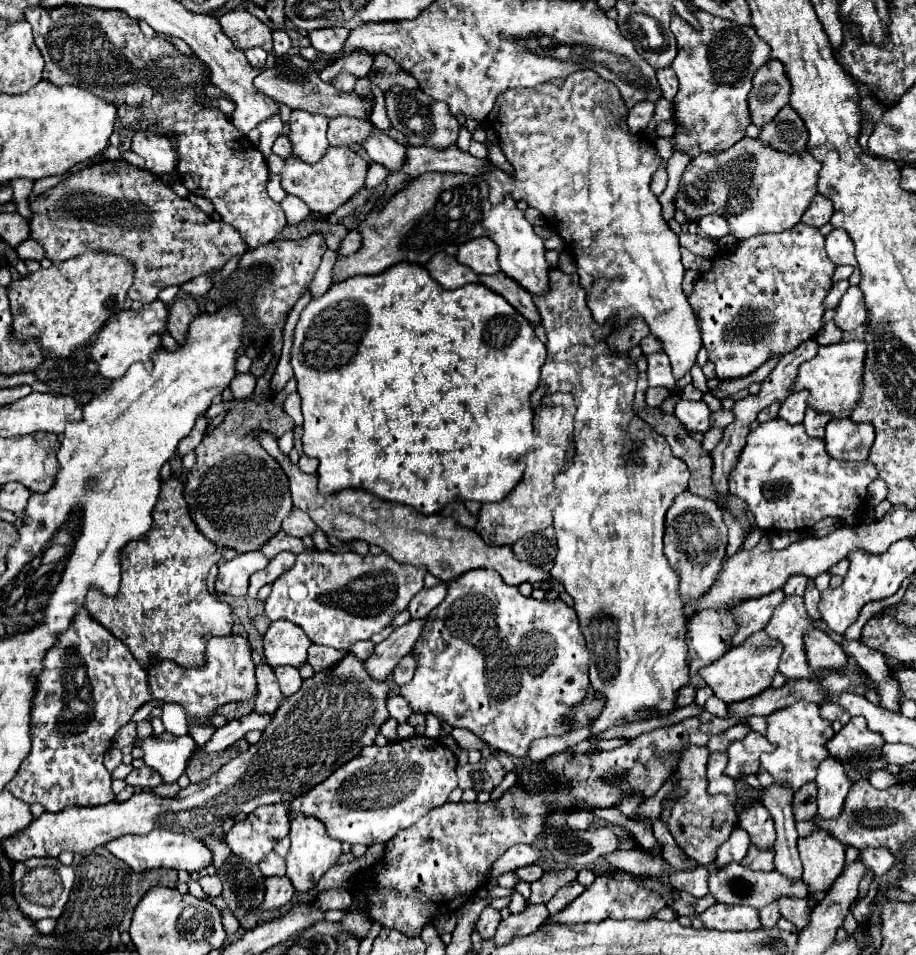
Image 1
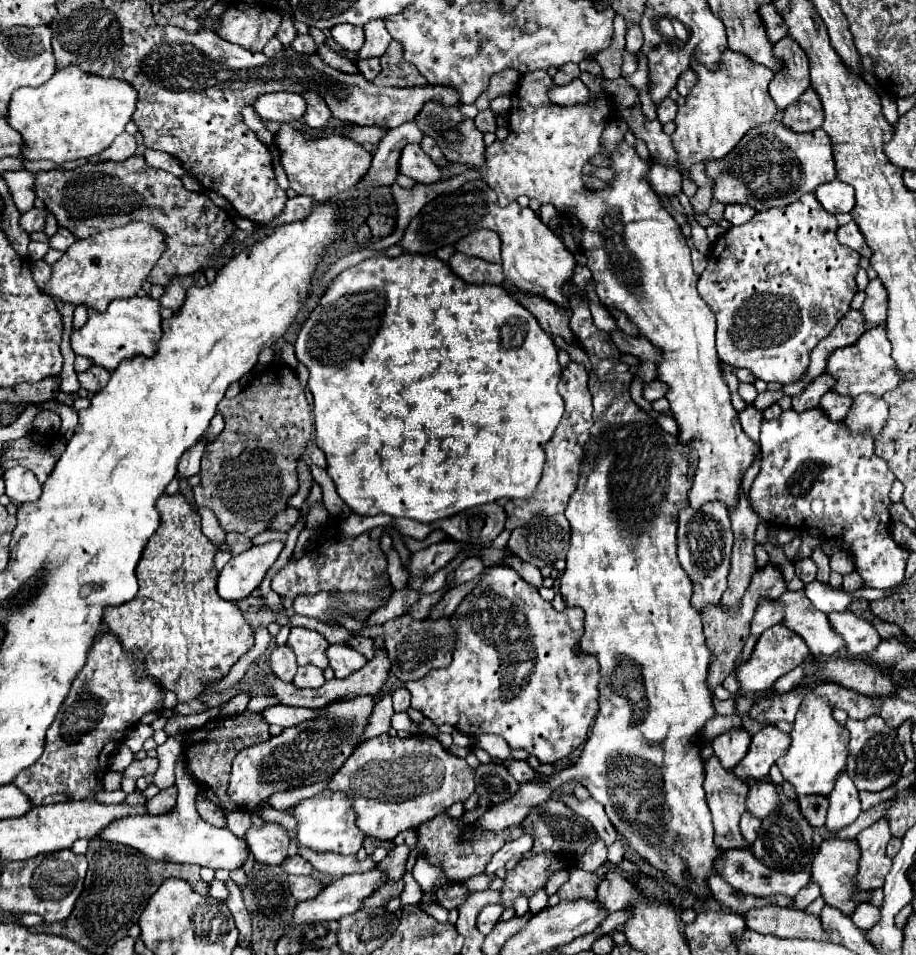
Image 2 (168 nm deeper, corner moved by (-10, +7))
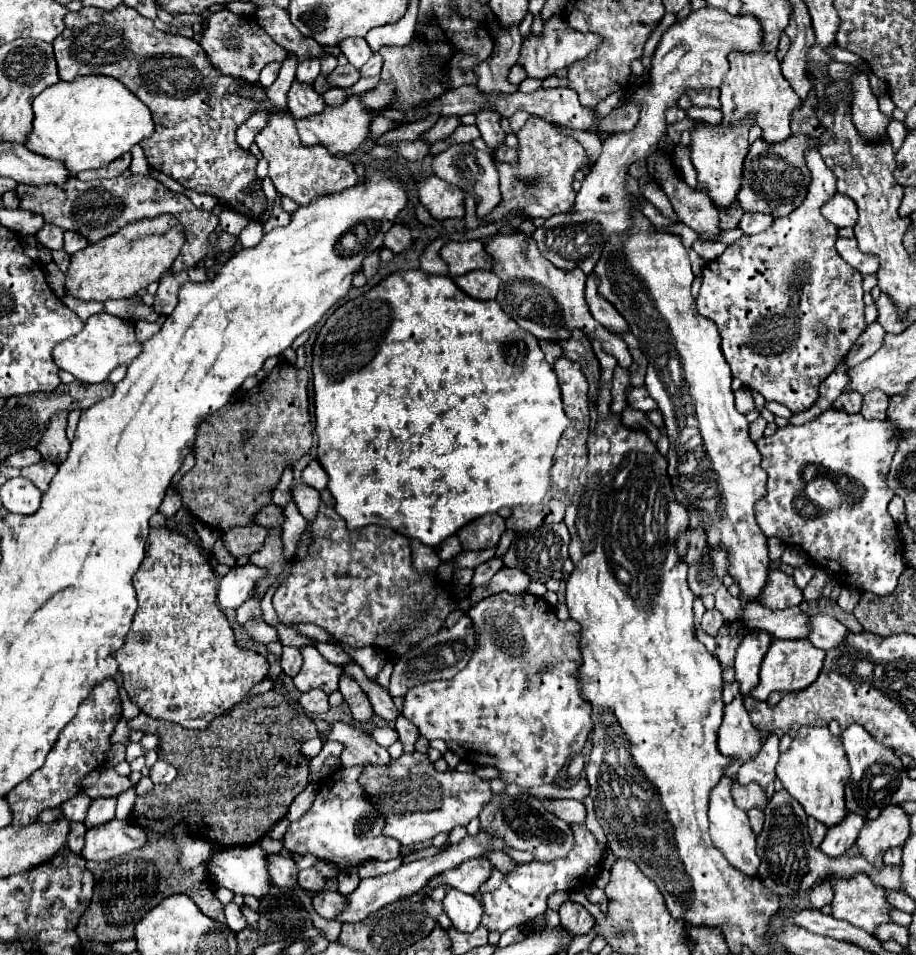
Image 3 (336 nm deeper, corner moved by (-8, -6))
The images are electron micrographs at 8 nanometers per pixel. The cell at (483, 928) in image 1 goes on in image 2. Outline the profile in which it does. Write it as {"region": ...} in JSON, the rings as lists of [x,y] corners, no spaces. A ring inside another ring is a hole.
{"region":[[[487,905],[487,907],[483,907],[481,913],[479,913],[479,917],[477,917],[477,929],[483,935],[487,935],[495,927],[495,923],[499,921],[501,913],[503,913],[501,905]]]}

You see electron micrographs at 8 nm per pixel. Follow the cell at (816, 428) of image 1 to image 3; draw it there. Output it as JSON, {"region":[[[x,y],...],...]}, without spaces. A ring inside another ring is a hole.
{"region":[[[841,394],[835,402],[833,402],[833,408],[837,410],[843,410],[847,414],[857,414],[861,410],[861,400],[863,396],[861,394]]]}

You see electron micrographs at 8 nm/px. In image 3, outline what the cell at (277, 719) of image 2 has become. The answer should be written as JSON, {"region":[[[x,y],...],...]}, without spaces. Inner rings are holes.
{"region":[[[331,722],[329,730],[325,734],[319,732],[319,738],[323,742],[337,740],[343,744],[341,760],[343,766],[361,766],[361,764],[389,764],[389,750],[379,746],[371,734],[355,724],[347,722]]]}

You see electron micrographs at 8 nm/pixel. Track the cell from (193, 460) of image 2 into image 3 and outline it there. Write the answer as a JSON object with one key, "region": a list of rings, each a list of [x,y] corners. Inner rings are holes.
{"region":[[[177,488],[167,490],[167,494],[165,494],[159,510],[161,510],[165,516],[175,516],[177,510],[181,510],[181,494],[179,494]]]}

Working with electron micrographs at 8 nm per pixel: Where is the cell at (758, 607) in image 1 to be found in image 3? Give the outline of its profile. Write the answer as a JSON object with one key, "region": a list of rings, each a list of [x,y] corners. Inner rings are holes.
{"region":[[[757,630],[741,640],[735,656],[735,678],[743,694],[749,694],[749,690],[753,690],[753,686],[759,682],[761,658],[765,656],[769,644],[771,634],[765,630]]]}

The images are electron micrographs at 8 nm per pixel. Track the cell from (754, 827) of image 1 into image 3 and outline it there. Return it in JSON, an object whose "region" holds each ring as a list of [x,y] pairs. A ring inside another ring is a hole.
{"region":[[[733,782],[733,800],[745,812],[751,808],[765,808],[769,802],[765,792],[761,790],[761,786],[757,786],[757,784],[739,786],[737,782]]]}

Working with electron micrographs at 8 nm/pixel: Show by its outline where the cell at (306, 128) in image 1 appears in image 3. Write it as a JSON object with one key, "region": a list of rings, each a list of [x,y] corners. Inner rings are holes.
{"region":[[[295,80],[289,90],[287,108],[297,110],[297,118],[305,118],[309,114],[323,114],[325,102],[323,96],[317,94],[309,84],[301,84]]]}

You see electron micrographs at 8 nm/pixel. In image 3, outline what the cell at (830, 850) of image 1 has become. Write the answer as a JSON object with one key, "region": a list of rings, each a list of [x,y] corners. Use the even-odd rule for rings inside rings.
{"region":[[[857,872],[851,878],[829,878],[825,882],[833,888],[831,916],[837,920],[845,920],[869,934],[879,924],[891,922],[891,906],[885,902],[883,888],[873,886],[873,880],[865,872]]]}

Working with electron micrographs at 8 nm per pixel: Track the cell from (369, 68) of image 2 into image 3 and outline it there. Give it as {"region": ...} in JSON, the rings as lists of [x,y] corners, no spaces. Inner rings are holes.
{"region":[[[373,54],[373,58],[371,58],[371,60],[369,60],[369,62],[367,62],[359,72],[361,72],[363,78],[373,78],[373,76],[379,76],[381,66],[383,66],[381,56],[379,56],[379,54]]]}

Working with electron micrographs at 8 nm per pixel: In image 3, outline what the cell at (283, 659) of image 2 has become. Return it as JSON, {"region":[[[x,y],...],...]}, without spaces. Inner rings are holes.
{"region":[[[283,646],[283,654],[281,654],[281,668],[283,674],[293,678],[299,670],[301,670],[301,654],[297,648],[291,646]]]}

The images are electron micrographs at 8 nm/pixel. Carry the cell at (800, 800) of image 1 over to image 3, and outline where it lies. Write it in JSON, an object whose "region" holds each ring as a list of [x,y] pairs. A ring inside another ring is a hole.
{"region":[[[807,818],[807,828],[809,828],[809,834],[811,834],[811,842],[817,848],[823,842],[823,838],[825,838],[827,828],[825,828],[823,822],[817,822],[815,818]]]}

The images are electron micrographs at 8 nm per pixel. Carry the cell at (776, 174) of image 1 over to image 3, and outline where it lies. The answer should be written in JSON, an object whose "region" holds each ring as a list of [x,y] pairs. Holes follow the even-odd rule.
{"region":[[[793,134],[787,140],[775,144],[757,138],[751,144],[749,154],[743,162],[743,178],[741,178],[741,188],[737,192],[737,204],[745,212],[763,212],[773,218],[787,216],[795,208],[799,208],[811,184],[811,172],[805,162],[805,152],[811,146],[817,148],[817,140],[805,134],[797,134],[797,136]]]}

